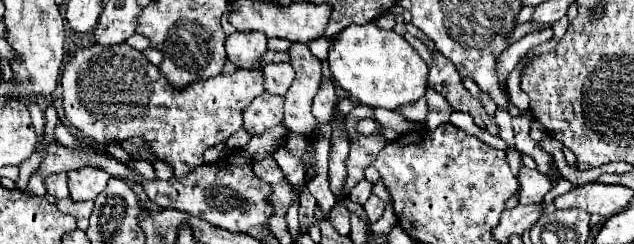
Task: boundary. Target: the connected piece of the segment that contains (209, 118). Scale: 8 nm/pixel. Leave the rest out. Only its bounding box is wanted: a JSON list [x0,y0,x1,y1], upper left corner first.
[60,43,264,177]

